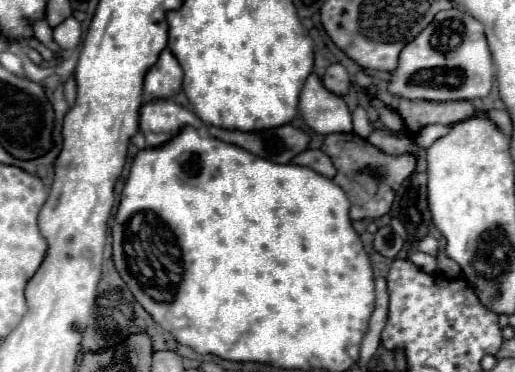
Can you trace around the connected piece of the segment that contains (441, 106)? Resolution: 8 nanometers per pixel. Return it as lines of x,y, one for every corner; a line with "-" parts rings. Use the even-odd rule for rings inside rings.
400,99
398,115
406,123
408,131
416,135
422,127
430,123
458,123
474,113
470,101
448,101
448,103
434,103
434,101
408,101

